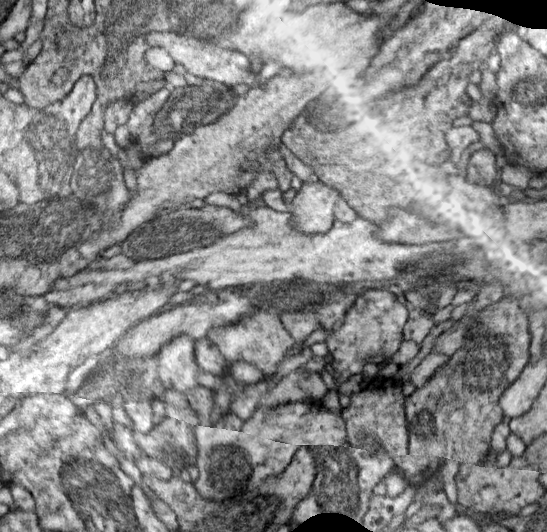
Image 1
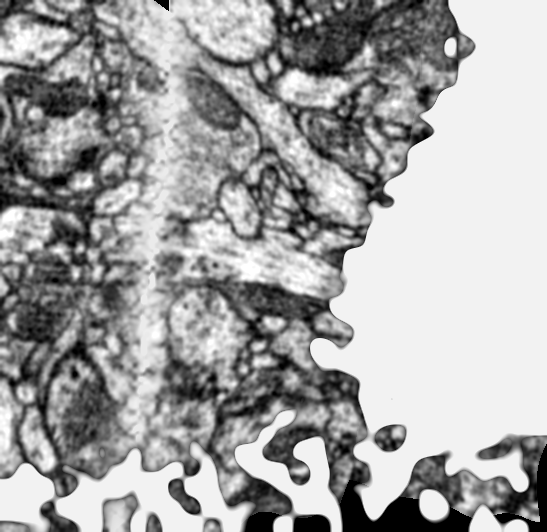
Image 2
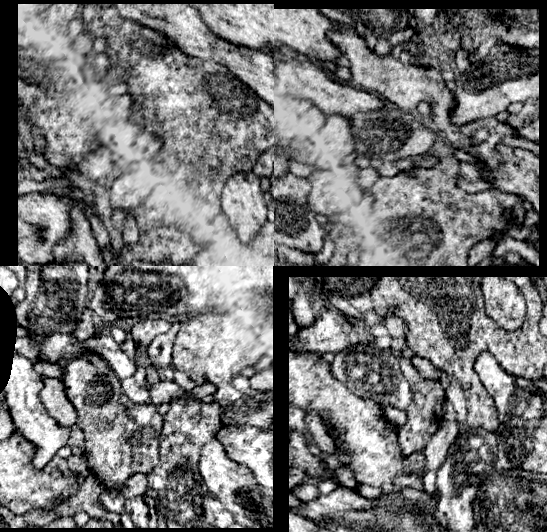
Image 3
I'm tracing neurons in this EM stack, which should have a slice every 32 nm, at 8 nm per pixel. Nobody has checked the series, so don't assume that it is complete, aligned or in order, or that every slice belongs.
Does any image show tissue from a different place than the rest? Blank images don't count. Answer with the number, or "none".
none

